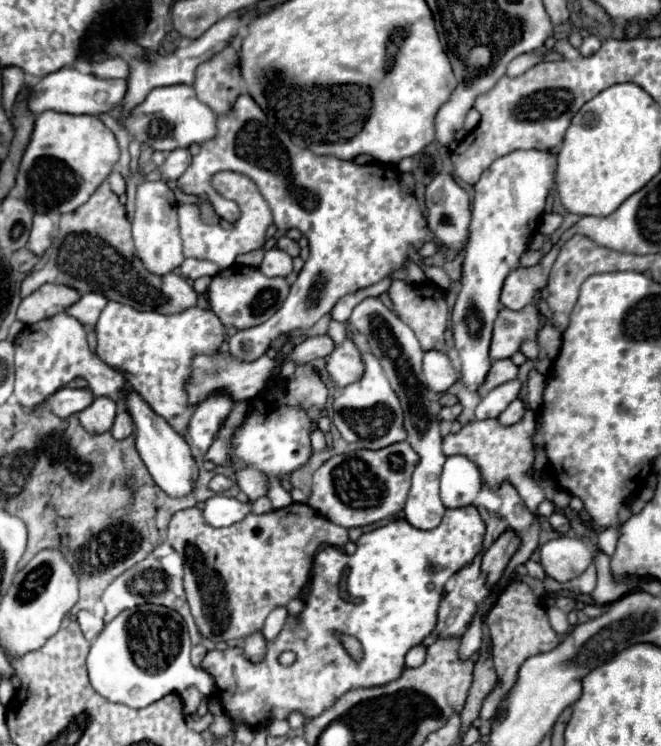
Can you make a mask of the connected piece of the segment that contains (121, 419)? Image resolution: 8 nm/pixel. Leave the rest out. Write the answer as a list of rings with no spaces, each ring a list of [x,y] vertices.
[[[121,410],[121,412],[117,414],[117,418],[115,418],[115,422],[113,422],[111,434],[113,434],[115,438],[123,440],[123,438],[131,436],[131,432],[133,432],[133,420],[131,420],[131,416],[129,416],[125,410]]]

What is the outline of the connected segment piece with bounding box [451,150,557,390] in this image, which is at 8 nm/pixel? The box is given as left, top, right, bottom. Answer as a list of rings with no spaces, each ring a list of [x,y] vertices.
[[[517,150],[497,158],[475,184],[473,214],[461,270],[461,290],[451,312],[455,348],[463,362],[461,380],[469,390],[477,390],[491,368],[489,342],[501,306],[501,288],[507,274],[521,266],[521,254],[527,250],[527,240],[537,232],[537,224],[553,186],[555,166],[557,158],[549,152]]]

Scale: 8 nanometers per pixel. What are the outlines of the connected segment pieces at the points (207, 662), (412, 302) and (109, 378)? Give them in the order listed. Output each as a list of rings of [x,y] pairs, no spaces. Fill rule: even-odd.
[[[465,506],[465,508],[447,510],[443,522],[441,522],[435,530],[417,530],[417,528],[413,528],[413,526],[411,526],[409,522],[405,522],[405,520],[389,522],[387,526],[381,526],[381,528],[377,528],[377,530],[373,530],[373,532],[363,534],[363,536],[357,540],[357,552],[355,552],[353,556],[345,554],[343,550],[339,550],[339,548],[335,548],[335,546],[323,548],[323,550],[315,556],[313,578],[311,578],[311,592],[309,592],[309,596],[307,596],[307,600],[305,600],[305,610],[303,610],[303,614],[299,616],[299,620],[295,620],[295,618],[291,618],[291,616],[287,618],[287,622],[285,622],[285,626],[283,626],[283,630],[281,630],[281,634],[277,636],[277,640],[267,644],[267,656],[265,656],[263,662],[251,664],[249,660],[245,660],[241,648],[227,648],[225,652],[219,652],[219,650],[207,652],[207,656],[205,656],[203,664],[201,664],[201,668],[205,668],[205,670],[215,678],[215,684],[217,684],[215,696],[223,702],[227,714],[231,714],[231,716],[235,716],[235,718],[243,718],[243,722],[245,722],[251,730],[257,730],[257,728],[263,728],[265,724],[269,724],[273,718],[287,718],[293,710],[303,712],[305,718],[319,716],[323,710],[327,710],[327,708],[329,708],[341,694],[345,694],[347,690],[361,688],[361,686],[365,686],[365,688],[367,688],[367,686],[383,686],[383,684],[387,684],[387,682],[399,678],[399,674],[401,674],[403,668],[405,668],[405,666],[403,666],[403,658],[405,658],[407,650],[413,648],[413,646],[417,646],[417,644],[421,644],[421,640],[423,640],[425,636],[429,636],[431,630],[433,630],[435,624],[437,624],[437,606],[439,606],[439,600],[441,600],[441,596],[443,596],[443,586],[445,586],[445,582],[447,582],[459,568],[463,568],[465,564],[469,564],[469,562],[475,558],[475,554],[481,550],[483,534],[485,534],[485,524],[483,524],[483,520],[481,520],[477,508],[475,508],[475,506]],[[339,634],[355,636],[355,638],[361,642],[363,654],[365,654],[361,662],[351,660],[351,656],[347,654],[347,650],[343,648],[343,644],[341,644],[341,640],[339,640]],[[285,650],[291,650],[291,652],[297,656],[295,662],[293,662],[291,666],[283,666],[283,664],[279,664],[279,660],[277,660],[279,654],[285,652]]]
[[[393,280],[387,294],[393,302],[395,314],[399,314],[399,318],[403,318],[403,322],[407,322],[407,326],[411,326],[411,330],[419,338],[425,352],[427,350],[445,350],[445,346],[447,346],[445,330],[447,330],[449,308],[447,308],[443,290],[433,288],[433,286],[413,286],[411,282],[405,282],[405,280]]]
[[[61,312],[43,322],[25,326],[15,340],[15,398],[21,406],[31,412],[73,378],[85,378],[93,396],[109,396],[115,402],[123,400],[123,390],[127,386],[123,374],[111,370],[105,362],[99,362],[99,356],[87,346],[85,328],[75,318]]]

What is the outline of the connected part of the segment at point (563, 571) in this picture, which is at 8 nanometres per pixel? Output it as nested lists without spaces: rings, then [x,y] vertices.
[[[571,536],[549,540],[539,548],[539,554],[539,564],[543,566],[545,574],[557,582],[569,582],[577,578],[595,558],[593,550],[585,542]]]

